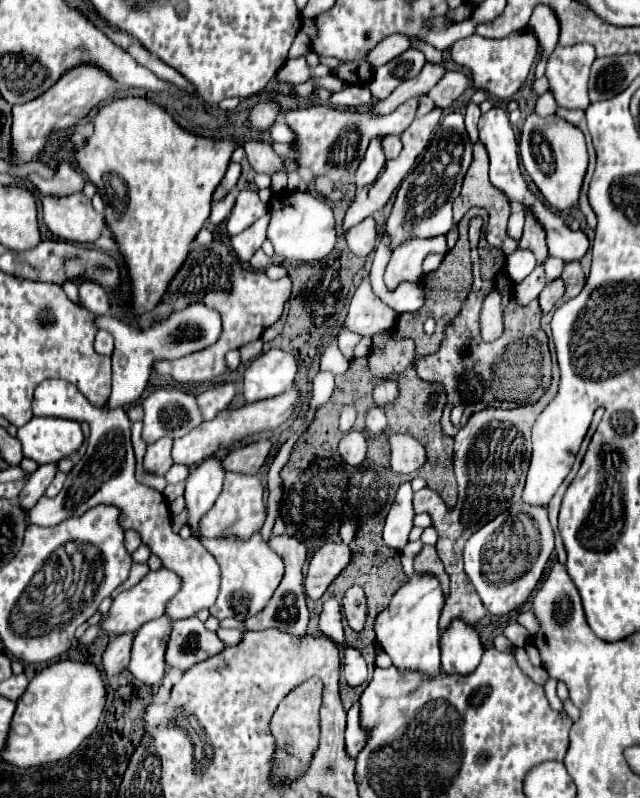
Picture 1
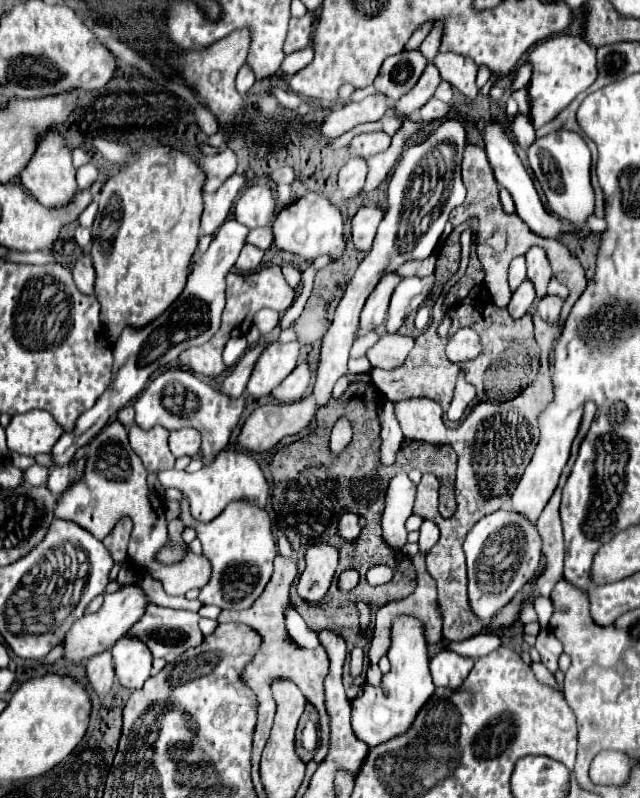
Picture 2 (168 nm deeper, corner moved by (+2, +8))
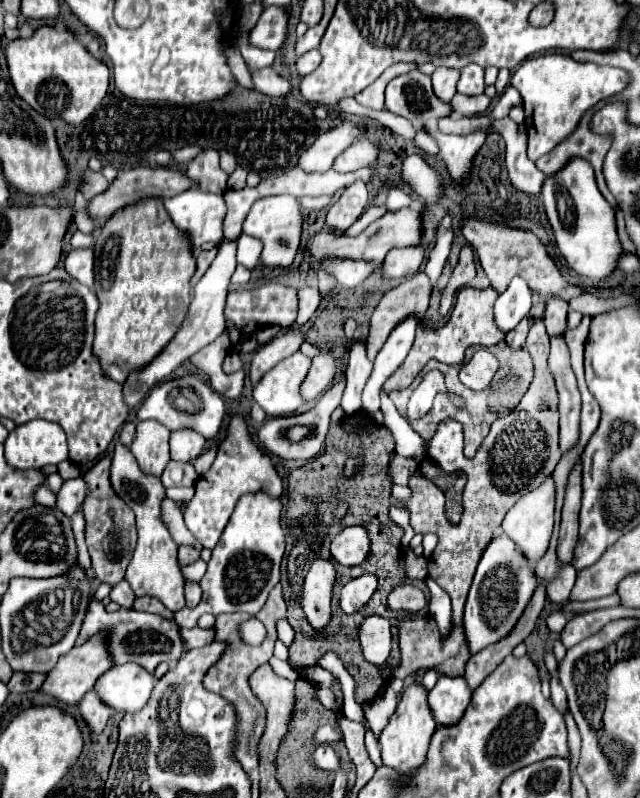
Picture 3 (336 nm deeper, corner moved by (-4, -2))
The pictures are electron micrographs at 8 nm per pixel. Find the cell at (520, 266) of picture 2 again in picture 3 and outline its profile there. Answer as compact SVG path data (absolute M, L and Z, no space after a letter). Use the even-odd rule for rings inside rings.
M514 277L508 289L500 293L494 303L496 325L506 333L514 329L528 315L530 297L532 297L532 289L528 287L528 283L522 277Z

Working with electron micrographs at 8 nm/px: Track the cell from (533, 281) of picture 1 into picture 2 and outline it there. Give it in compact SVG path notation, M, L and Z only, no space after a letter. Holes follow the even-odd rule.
M526 279L526 281L520 285L520 289L512 295L512 301L510 301L510 305L508 305L508 313L510 313L512 317L520 319L520 317L530 309L530 305L534 303L534 299L536 299L534 285Z

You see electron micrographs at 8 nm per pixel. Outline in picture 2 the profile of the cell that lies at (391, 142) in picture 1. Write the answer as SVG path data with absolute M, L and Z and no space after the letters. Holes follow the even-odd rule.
M362 133L362 135L356 135L350 145L348 145L348 151L352 157L362 157L362 159L368 159L380 151L386 151L390 147L390 135L388 133Z

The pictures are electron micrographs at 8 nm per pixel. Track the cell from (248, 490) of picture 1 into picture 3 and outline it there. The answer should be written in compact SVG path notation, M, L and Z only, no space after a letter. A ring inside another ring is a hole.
M234 417L230 423L228 437L220 445L212 469L206 475L202 475L196 483L196 493L184 509L184 523L190 529L190 533L202 543L202 547L212 549L220 539L222 529L226 527L236 501L242 495L256 493L256 491L264 491L264 493L270 493L272 497L280 497L284 491L284 485L270 457L252 443L244 419Z

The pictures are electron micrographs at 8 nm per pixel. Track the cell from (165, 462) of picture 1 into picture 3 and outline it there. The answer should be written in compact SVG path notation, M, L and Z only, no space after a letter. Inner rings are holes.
M138 421L136 439L130 445L140 469L146 475L160 477L170 461L170 431L156 421Z

